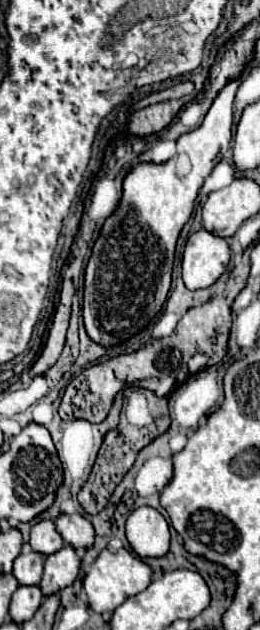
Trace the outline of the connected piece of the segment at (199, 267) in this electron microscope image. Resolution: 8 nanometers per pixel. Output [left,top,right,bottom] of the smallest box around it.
[183,232,229,290]

